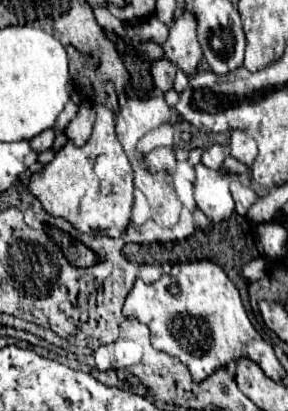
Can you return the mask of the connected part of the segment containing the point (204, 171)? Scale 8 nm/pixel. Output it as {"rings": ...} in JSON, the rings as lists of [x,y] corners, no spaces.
{"rings":[[[203,163],[195,165],[193,197],[197,209],[201,209],[211,223],[221,223],[235,211],[231,195],[231,181],[223,169],[209,169]]]}

